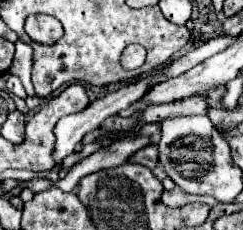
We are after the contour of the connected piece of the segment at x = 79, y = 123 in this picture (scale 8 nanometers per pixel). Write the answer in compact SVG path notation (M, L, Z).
M151 76L141 78L139 82L121 86L117 92L111 92L105 98L93 100L83 112L77 112L77 114L61 118L57 122L57 126L55 126L55 136L57 136L55 154L53 154L55 162L65 160L73 152L75 144L81 142L87 132L99 128L99 124L105 118L117 114L119 110L123 110L129 104L133 104L135 100L139 100L147 92L149 80L151 80Z

